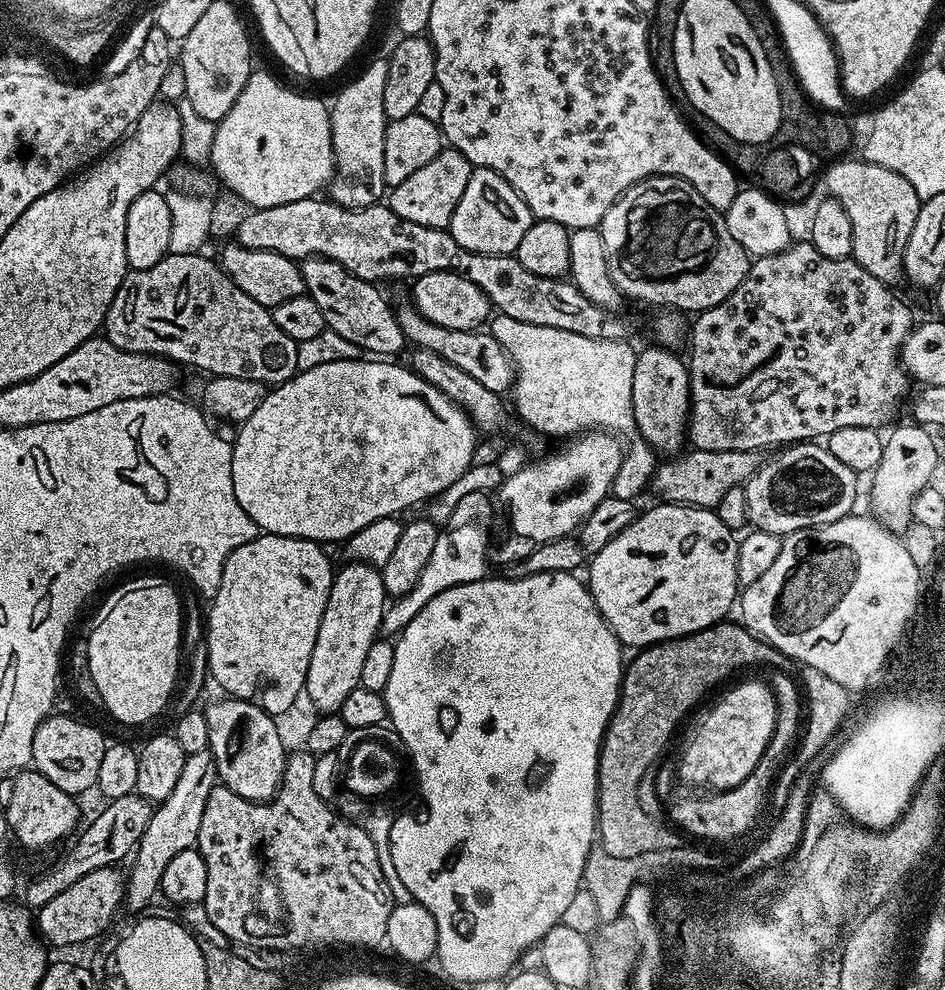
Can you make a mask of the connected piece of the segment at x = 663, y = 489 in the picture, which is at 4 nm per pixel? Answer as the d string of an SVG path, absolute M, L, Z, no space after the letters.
M698 448L665 460L668 460L665 464L664 461L657 463L656 472L651 478L650 492L657 496L657 501L682 504L690 508L715 509L722 502L726 490L747 484L749 478L760 469L762 456L760 452L746 450L711 452Z

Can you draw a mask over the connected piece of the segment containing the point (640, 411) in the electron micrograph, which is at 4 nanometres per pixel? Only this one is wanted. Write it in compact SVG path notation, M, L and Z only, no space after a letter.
M651 346L652 348L640 348L636 353L634 362L633 378L633 414L637 423L637 428L642 434L642 438L657 453L676 454L685 447L686 429L688 427L688 417L692 407L692 383L688 378L688 365L683 359L680 360L675 355L675 351L663 346Z

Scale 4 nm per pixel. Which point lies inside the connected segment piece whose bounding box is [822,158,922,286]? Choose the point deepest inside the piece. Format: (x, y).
(881, 205)

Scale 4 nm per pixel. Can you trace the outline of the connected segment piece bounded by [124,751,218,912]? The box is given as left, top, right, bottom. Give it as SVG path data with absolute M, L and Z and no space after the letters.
M211 752L185 756L182 775L178 778L177 785L170 792L170 798L155 805L150 822L131 857L132 869L127 869L124 885L124 904L130 911L140 912L152 899L157 899L162 873L166 870L166 865L174 859L174 854L182 854L182 850L196 847L198 830L202 826L202 814L206 811L206 798L210 798L210 790L217 786L216 763Z

